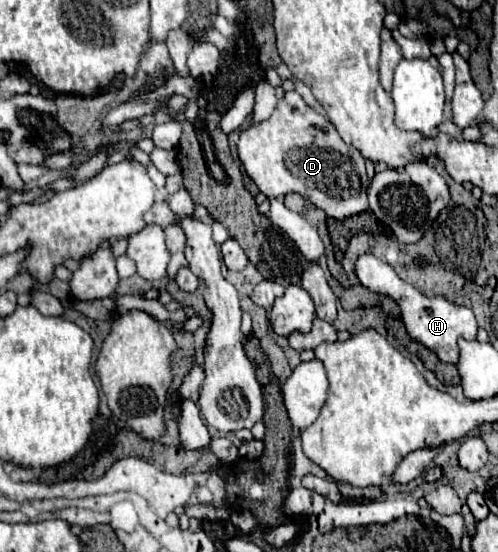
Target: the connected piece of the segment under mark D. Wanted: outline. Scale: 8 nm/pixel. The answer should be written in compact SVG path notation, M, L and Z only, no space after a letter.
M297 91L285 93L269 119L255 123L241 133L237 153L247 175L267 199L299 193L333 219L345 219L369 209L369 181L363 155L347 145L331 121L309 107Z

